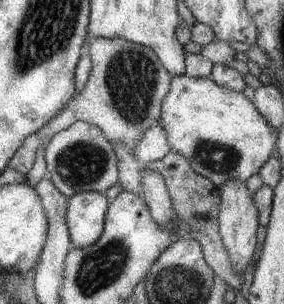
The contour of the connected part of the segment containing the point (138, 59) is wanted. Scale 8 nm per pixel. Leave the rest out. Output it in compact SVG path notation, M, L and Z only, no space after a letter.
M90 36L84 44L91 59L87 80L78 94L35 132L33 138L37 140L36 157L33 166L24 174L24 182L30 187L34 187L46 176L43 155L48 140L73 122L84 121L95 125L103 131L111 144L119 143L128 146L130 150L141 133L158 122L160 106L167 94L171 76L155 53L150 48L119 37Z

